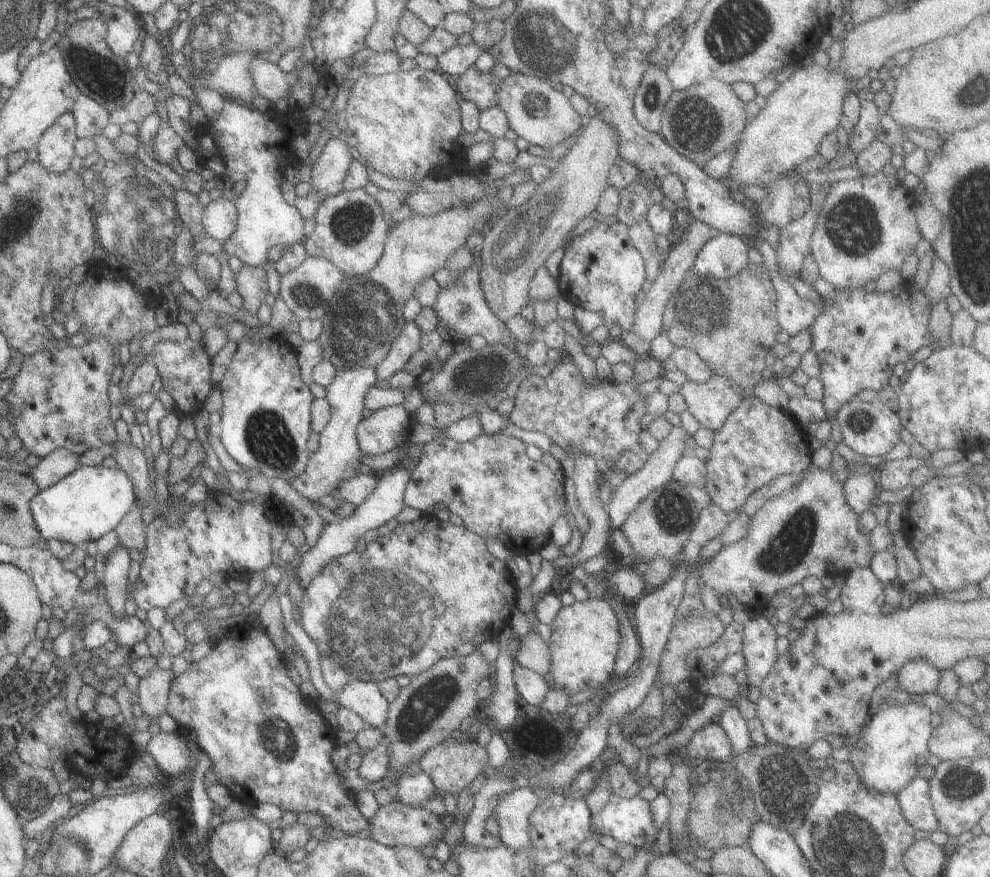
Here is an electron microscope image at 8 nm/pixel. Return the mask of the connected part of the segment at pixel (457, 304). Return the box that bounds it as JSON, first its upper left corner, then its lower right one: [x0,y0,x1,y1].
[431,230,522,353]

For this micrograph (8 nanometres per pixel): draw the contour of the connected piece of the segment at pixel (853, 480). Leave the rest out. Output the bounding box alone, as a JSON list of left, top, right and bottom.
[841,473,876,515]

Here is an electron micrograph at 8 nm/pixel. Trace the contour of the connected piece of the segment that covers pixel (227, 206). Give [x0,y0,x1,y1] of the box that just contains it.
[202,199,236,241]

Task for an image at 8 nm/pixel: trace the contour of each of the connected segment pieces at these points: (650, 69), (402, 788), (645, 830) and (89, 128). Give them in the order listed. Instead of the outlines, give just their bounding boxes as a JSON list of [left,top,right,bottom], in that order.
[[632,64,671,133],[395,774,434,807],[590,794,659,847],[69,93,109,138]]

